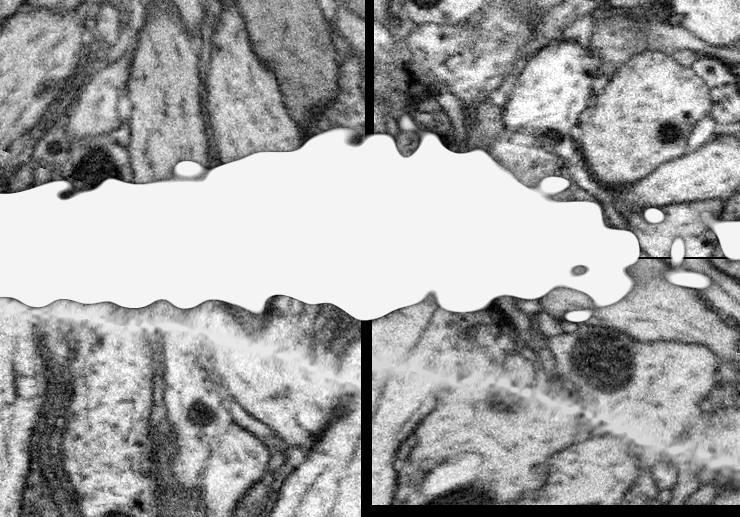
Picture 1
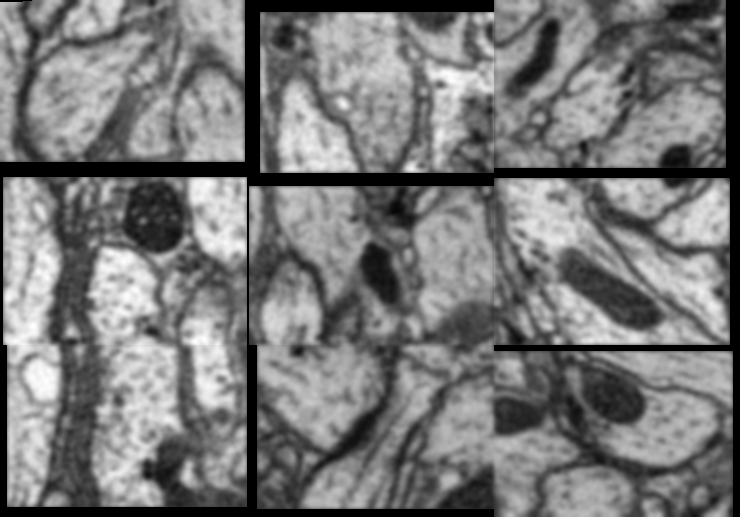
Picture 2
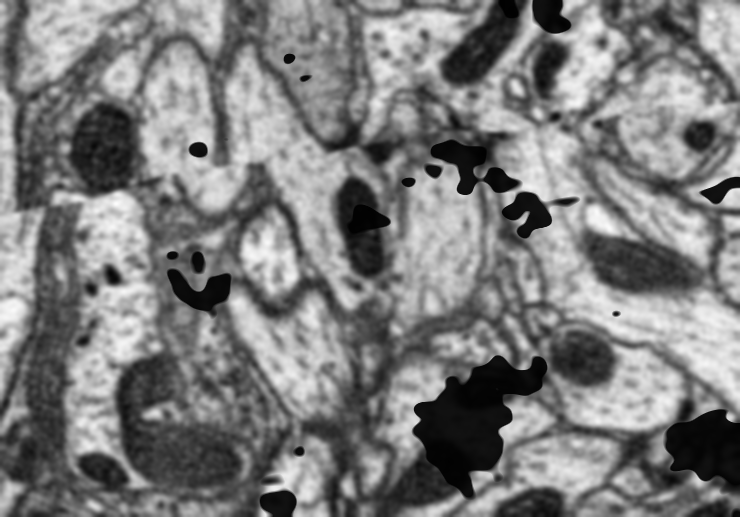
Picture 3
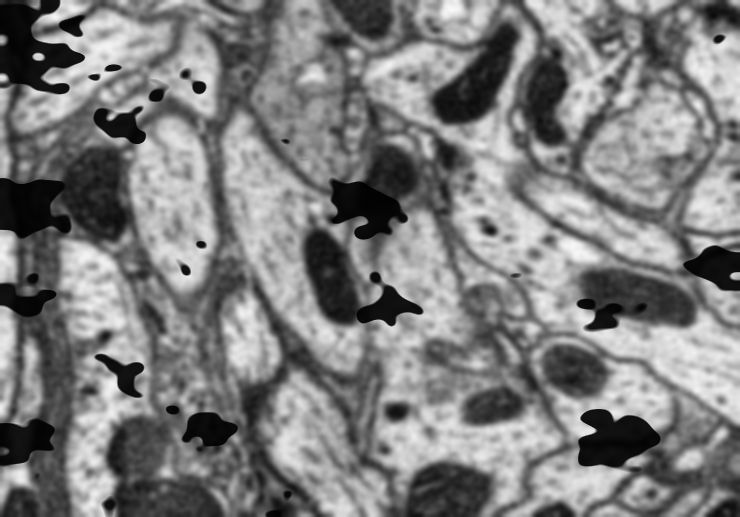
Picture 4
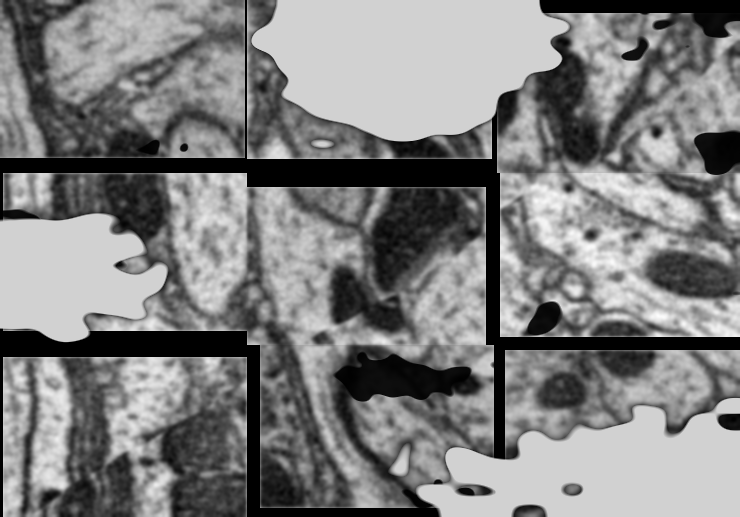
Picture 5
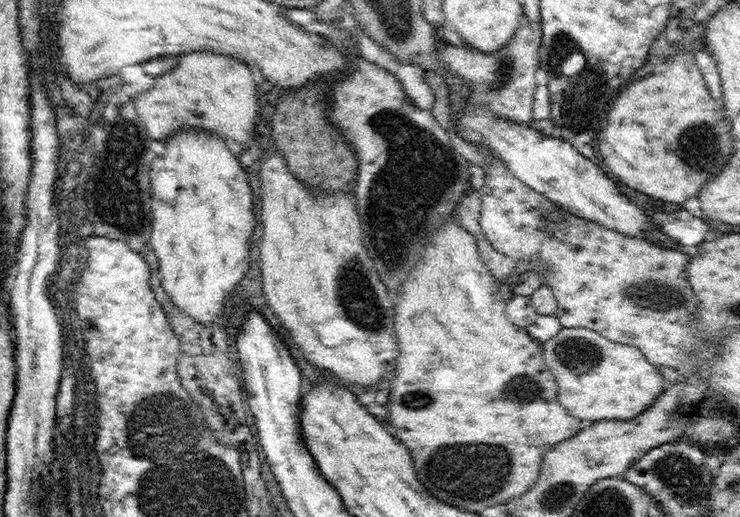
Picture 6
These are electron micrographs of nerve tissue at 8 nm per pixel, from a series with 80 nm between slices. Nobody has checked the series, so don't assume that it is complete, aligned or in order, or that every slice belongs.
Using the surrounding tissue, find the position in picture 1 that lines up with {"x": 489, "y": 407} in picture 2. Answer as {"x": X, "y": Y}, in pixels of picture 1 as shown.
{"x": 481, "y": 407}

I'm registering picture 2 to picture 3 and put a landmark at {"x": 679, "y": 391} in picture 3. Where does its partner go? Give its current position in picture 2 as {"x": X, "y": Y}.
{"x": 703, "y": 426}

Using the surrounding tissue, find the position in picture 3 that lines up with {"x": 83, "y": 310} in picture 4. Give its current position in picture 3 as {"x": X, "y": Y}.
{"x": 104, "y": 249}

